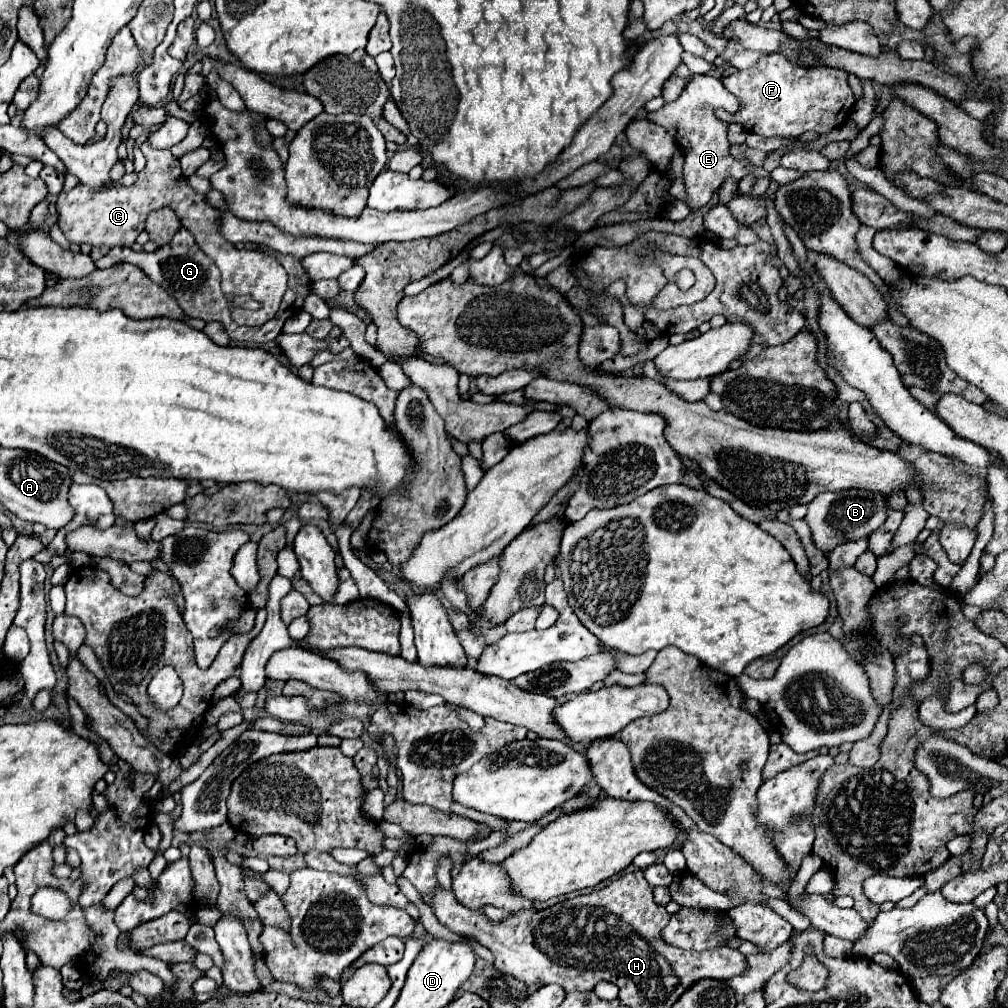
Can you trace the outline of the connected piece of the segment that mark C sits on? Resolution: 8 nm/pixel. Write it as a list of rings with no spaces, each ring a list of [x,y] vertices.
[[[143,141],[141,143],[141,151],[143,151],[143,155],[147,159],[147,165],[145,165],[143,171],[137,173],[137,181],[131,187],[109,187],[109,189],[103,189],[103,191],[95,191],[91,187],[83,187],[79,183],[71,191],[63,191],[59,195],[57,213],[59,213],[59,227],[63,227],[63,235],[71,243],[89,243],[89,245],[107,245],[107,247],[131,247],[135,243],[137,235],[145,229],[145,221],[147,221],[149,213],[157,211],[161,207],[169,207],[169,209],[173,209],[177,213],[181,225],[195,235],[197,247],[201,251],[205,251],[217,263],[217,267],[221,271],[221,291],[227,297],[227,301],[231,301],[237,295],[249,295],[251,299],[255,299],[261,305],[257,311],[231,307],[231,319],[237,325],[247,325],[247,327],[255,327],[255,325],[267,323],[277,313],[281,297],[283,297],[283,293],[287,289],[287,271],[283,269],[283,265],[279,265],[275,257],[263,253],[260,249],[237,249],[223,235],[219,235],[219,229],[221,229],[221,217],[219,217],[221,213],[219,213],[219,209],[209,205],[207,195],[199,195],[189,187],[187,177],[181,173],[179,159],[173,157],[173,153],[169,149],[159,151],[159,149],[153,149],[147,141]]]

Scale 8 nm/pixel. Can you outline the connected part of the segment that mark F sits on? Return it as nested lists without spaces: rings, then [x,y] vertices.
[[[763,55],[753,67],[725,77],[723,85],[741,99],[743,111],[729,114],[717,109],[715,115],[725,123],[739,123],[761,137],[801,137],[807,131],[829,133],[847,121],[847,113],[855,103],[845,71],[795,67],[783,55]]]

